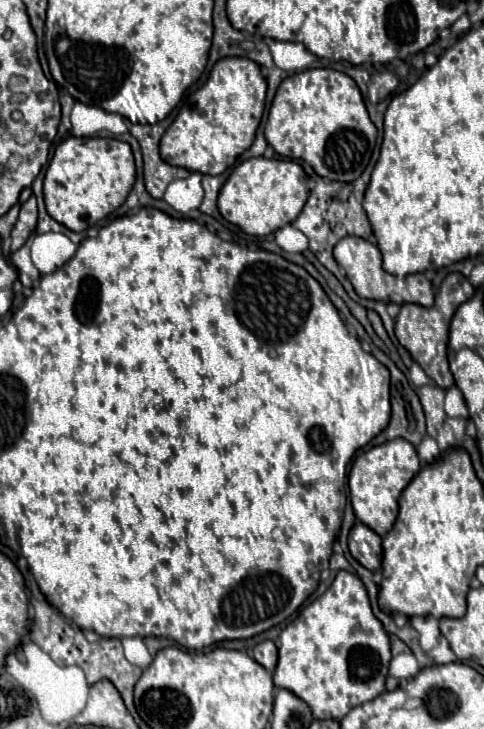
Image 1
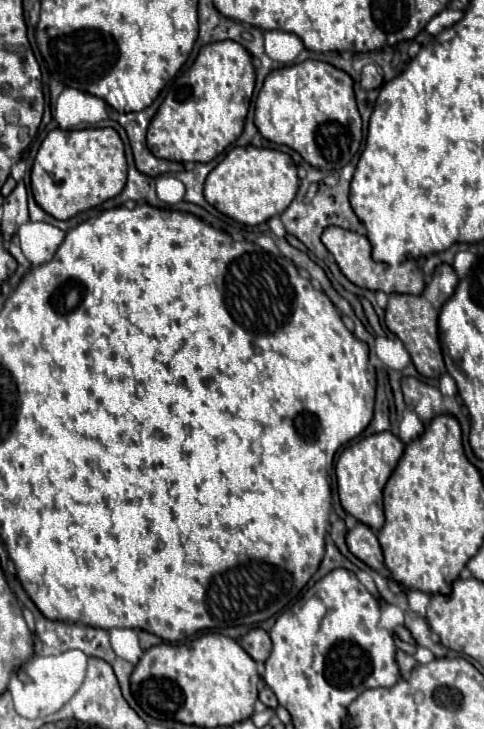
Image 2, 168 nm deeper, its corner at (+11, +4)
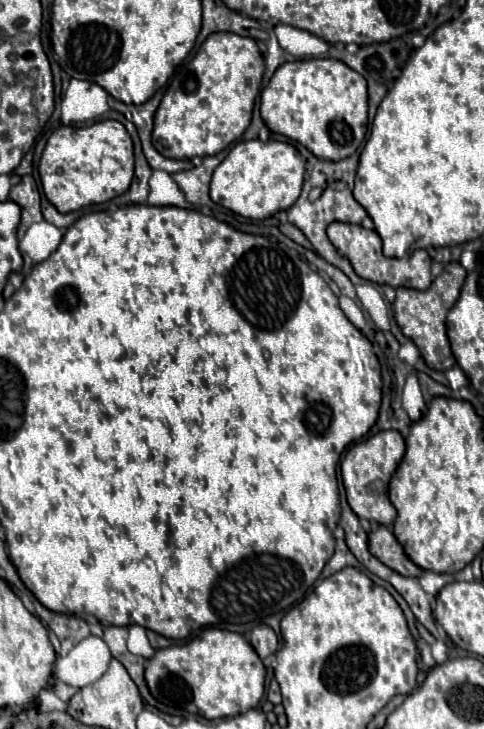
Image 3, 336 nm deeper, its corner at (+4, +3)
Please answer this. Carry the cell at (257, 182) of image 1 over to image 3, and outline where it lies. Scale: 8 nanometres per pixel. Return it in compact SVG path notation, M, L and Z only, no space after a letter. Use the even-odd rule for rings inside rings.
M242 140L220 162L212 176L210 198L250 220L264 220L278 210L288 210L300 196L304 182L304 158L300 152L280 140Z

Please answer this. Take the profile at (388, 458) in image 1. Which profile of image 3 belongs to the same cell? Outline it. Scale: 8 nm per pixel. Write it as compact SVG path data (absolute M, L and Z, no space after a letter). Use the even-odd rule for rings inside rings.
M396 430L378 432L376 436L362 440L348 448L348 452L344 454L344 460L340 464L340 470L342 470L348 504L356 512L358 518L366 518L366 520L370 520L374 524L382 524L382 526L390 526L394 522L396 508L388 500L388 482L404 456L404 450L406 450L404 438Z

